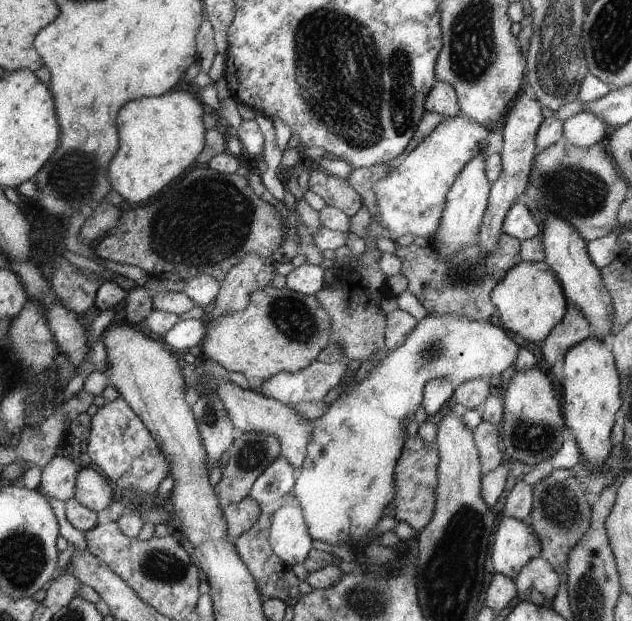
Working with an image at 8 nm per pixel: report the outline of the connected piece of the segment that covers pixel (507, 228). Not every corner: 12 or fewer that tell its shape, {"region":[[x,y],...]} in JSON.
{"region":[[520,200],[502,220],[502,234],[518,242],[538,236],[532,214]]}

